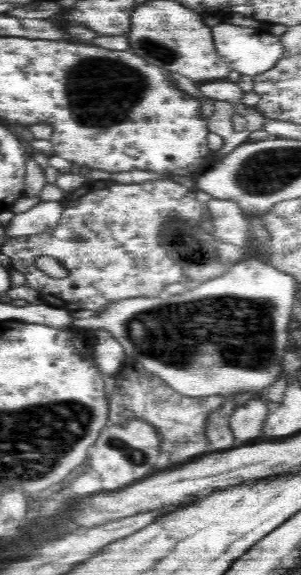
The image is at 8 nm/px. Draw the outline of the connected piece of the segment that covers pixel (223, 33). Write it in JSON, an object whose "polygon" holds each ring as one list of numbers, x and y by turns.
{"polygon":[[220,22,212,27,212,33,219,57,232,70,236,70,241,75,255,77,262,74,262,72,273,68,285,52,280,37,267,32,267,26,255,29,236,26,229,22]]}

